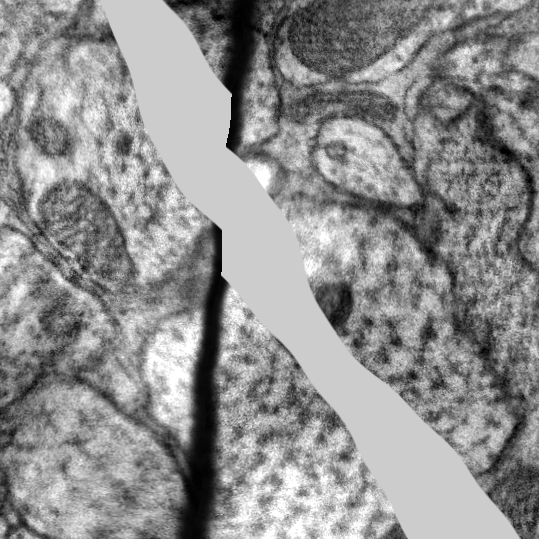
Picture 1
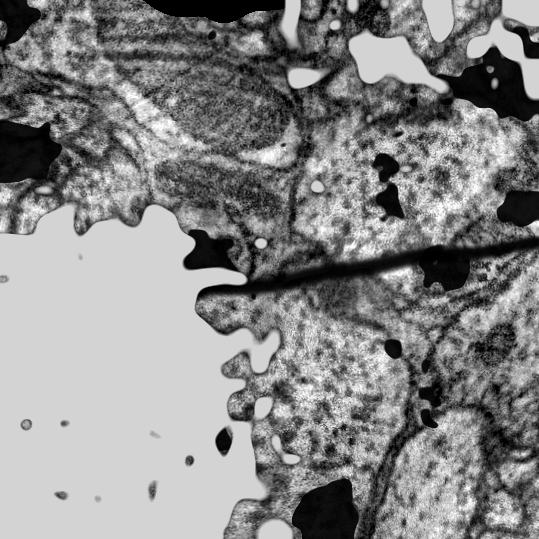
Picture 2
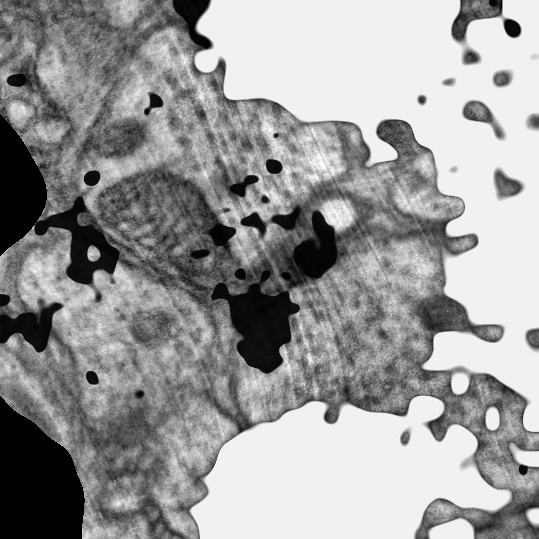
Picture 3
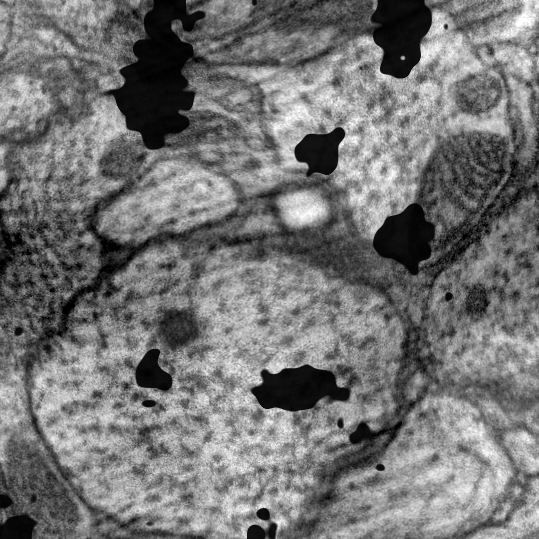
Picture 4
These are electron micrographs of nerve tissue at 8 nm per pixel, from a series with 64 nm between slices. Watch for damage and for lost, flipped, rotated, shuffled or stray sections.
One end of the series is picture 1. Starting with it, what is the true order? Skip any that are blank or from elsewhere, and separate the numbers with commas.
1, 2, 3, 4

